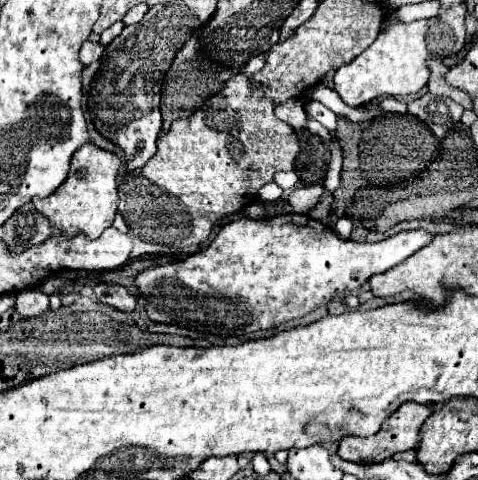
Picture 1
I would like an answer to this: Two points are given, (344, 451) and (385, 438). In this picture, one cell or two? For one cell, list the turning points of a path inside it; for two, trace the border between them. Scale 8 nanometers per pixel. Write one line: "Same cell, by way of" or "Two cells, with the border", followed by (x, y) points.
Same cell, by way of (345, 444), (352, 442)

